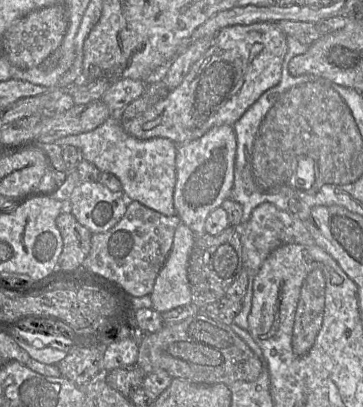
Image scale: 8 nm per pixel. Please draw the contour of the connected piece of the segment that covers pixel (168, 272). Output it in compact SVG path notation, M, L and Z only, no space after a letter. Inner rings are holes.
M181 222L176 228L172 248L150 293L154 310L163 313L191 304L188 262L195 240L194 232Z

